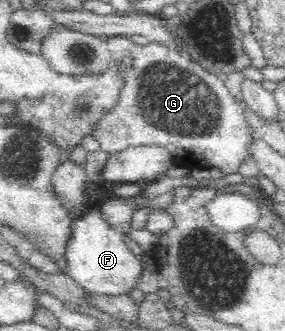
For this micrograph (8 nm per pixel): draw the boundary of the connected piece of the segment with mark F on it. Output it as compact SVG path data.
M99 207L74 219L74 234L67 246L69 277L94 295L122 296L139 288L146 267L123 241L123 234L113 231L100 215Z

